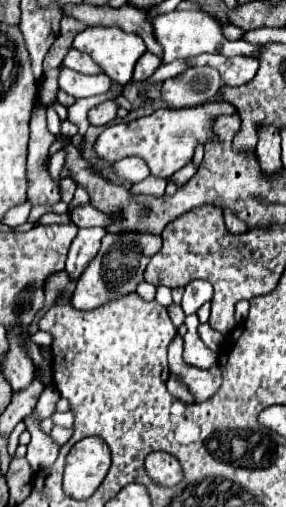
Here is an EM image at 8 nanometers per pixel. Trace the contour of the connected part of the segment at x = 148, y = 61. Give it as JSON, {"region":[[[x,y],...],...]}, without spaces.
{"region":[[[144,52],[142,58],[136,62],[136,68],[134,68],[134,80],[142,82],[142,80],[150,78],[150,76],[156,72],[156,68],[158,68],[160,64],[162,64],[162,60],[160,60],[158,56],[154,56],[154,54],[150,54],[150,52]]]}

